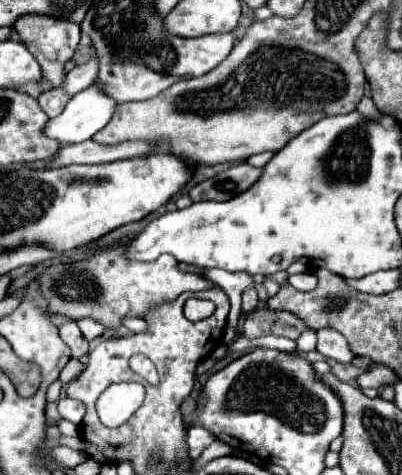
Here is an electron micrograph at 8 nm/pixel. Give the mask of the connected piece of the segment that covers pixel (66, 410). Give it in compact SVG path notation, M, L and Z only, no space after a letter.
M61 398L57 410L59 410L61 418L71 420L73 424L81 424L81 420L83 420L83 416L85 416L85 406L83 406L83 402L73 400L73 398Z

